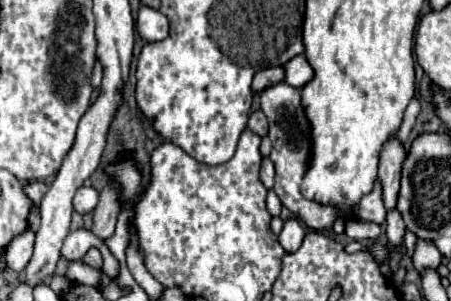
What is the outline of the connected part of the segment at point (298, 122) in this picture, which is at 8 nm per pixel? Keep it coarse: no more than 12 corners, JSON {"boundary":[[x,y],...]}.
{"boundary":[[300,89],[260,93],[274,143],[276,195],[310,229],[332,229],[340,211],[304,199],[310,125]]}

